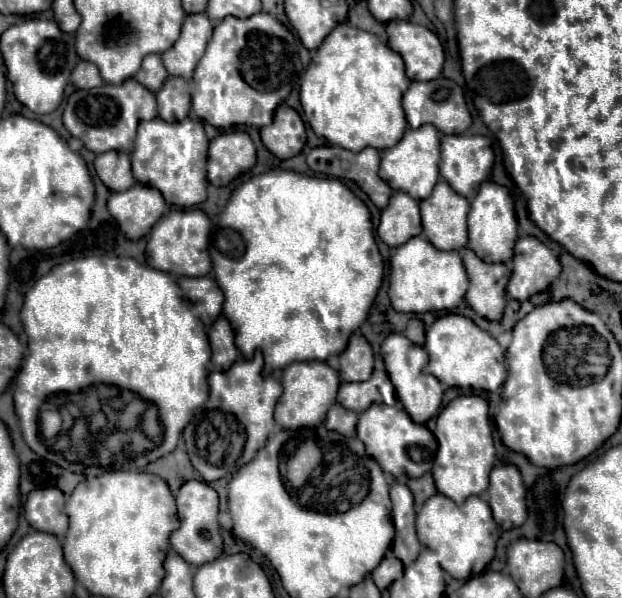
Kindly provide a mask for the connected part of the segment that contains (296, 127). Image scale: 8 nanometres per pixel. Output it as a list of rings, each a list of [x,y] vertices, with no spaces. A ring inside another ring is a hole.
[[[280,104],[276,108],[272,124],[260,128],[260,136],[264,146],[282,160],[300,154],[306,144],[304,122],[300,114],[286,104]]]

